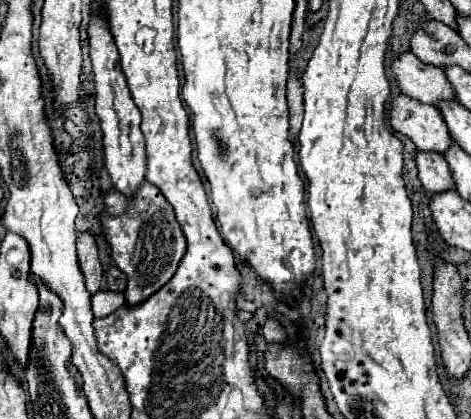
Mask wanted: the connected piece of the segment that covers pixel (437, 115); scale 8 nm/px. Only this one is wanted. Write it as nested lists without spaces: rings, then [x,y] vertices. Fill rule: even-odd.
[[[399,95],[393,101],[391,125],[407,135],[419,151],[435,151],[445,155],[453,145],[443,115],[433,105],[423,105],[407,95]]]

